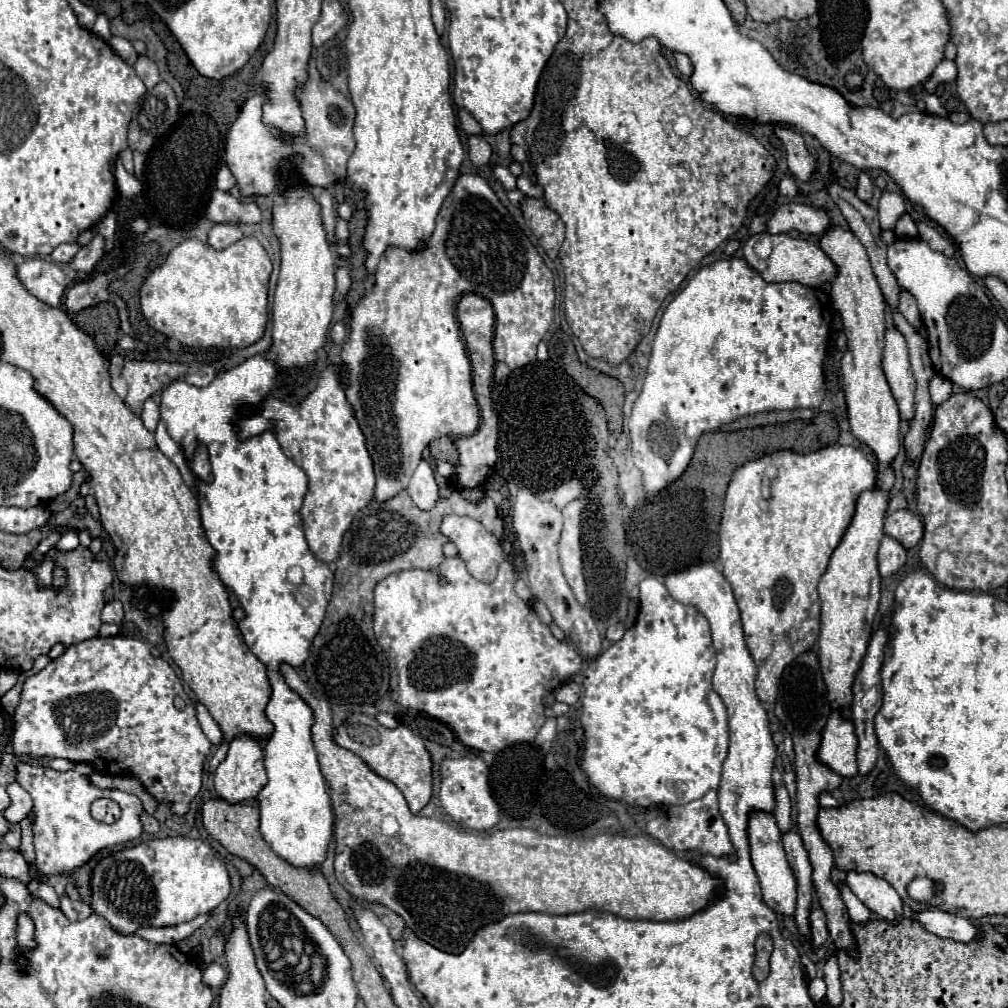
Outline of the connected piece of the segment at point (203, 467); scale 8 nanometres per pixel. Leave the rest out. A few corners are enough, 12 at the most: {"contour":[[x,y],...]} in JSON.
{"contour":[[206,447],[188,459],[188,467],[198,479],[210,483],[210,463]]}

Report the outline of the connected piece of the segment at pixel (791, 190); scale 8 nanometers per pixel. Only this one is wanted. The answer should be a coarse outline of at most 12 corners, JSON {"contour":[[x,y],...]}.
{"contour":[[784,177],[778,185],[780,195],[796,197],[796,183],[792,177]]}

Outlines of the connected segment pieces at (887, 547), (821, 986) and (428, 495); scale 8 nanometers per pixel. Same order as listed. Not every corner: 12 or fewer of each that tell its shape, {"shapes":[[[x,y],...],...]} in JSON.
{"shapes":[[[894,537],[878,549],[878,571],[894,575],[906,563],[906,549]],[[820,977],[808,985],[810,997],[816,1003],[826,995],[826,983]],[[420,461],[406,489],[428,511],[438,499],[434,469]]]}

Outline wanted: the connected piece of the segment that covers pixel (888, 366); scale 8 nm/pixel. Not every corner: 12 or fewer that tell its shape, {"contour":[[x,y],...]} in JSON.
{"contour":[[886,331],[882,369],[900,409],[914,417],[916,381],[906,339]]}

